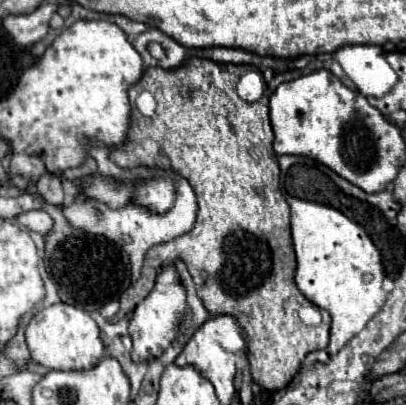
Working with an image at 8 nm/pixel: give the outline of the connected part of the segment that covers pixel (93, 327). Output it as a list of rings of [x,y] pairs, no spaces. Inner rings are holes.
[[[56,303],[38,311],[26,327],[26,343],[32,361],[56,371],[88,371],[100,363],[106,347],[96,321],[86,311],[66,303]]]

